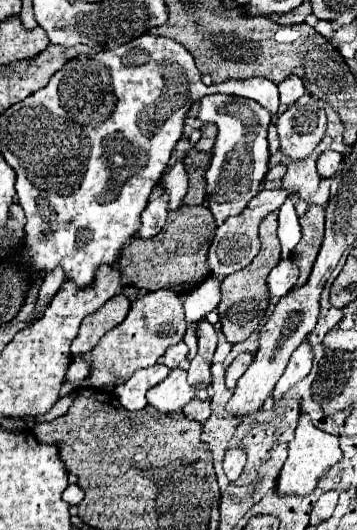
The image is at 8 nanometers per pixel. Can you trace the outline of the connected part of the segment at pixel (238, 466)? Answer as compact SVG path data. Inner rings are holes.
M242 447L228 449L226 457L224 457L224 473L228 475L228 479L234 481L236 477L240 477L244 463L246 463L246 451Z

